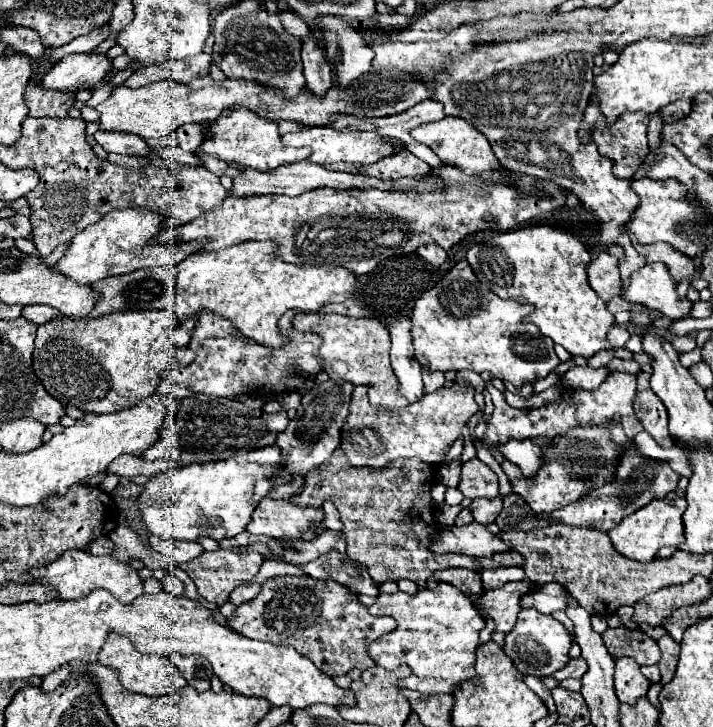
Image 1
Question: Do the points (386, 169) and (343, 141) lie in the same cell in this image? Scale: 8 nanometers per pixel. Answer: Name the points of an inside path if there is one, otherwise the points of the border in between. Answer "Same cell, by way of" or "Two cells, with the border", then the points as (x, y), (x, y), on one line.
Two cells, with the border (323, 165), (339, 162), (372, 165), (376, 162), (379, 162), (380, 160), (388, 159), (390, 156), (399, 155), (401, 151), (406, 150)

